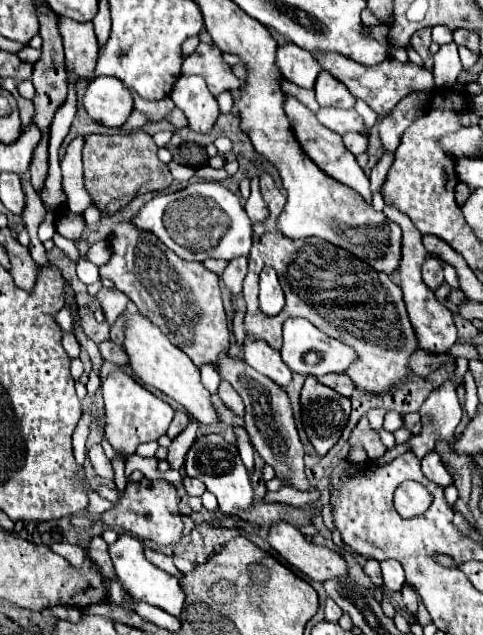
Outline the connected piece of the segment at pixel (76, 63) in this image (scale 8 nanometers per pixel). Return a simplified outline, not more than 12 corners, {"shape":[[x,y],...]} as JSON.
{"shape":[[59,18],[65,68],[89,76],[97,64],[91,22]]}

